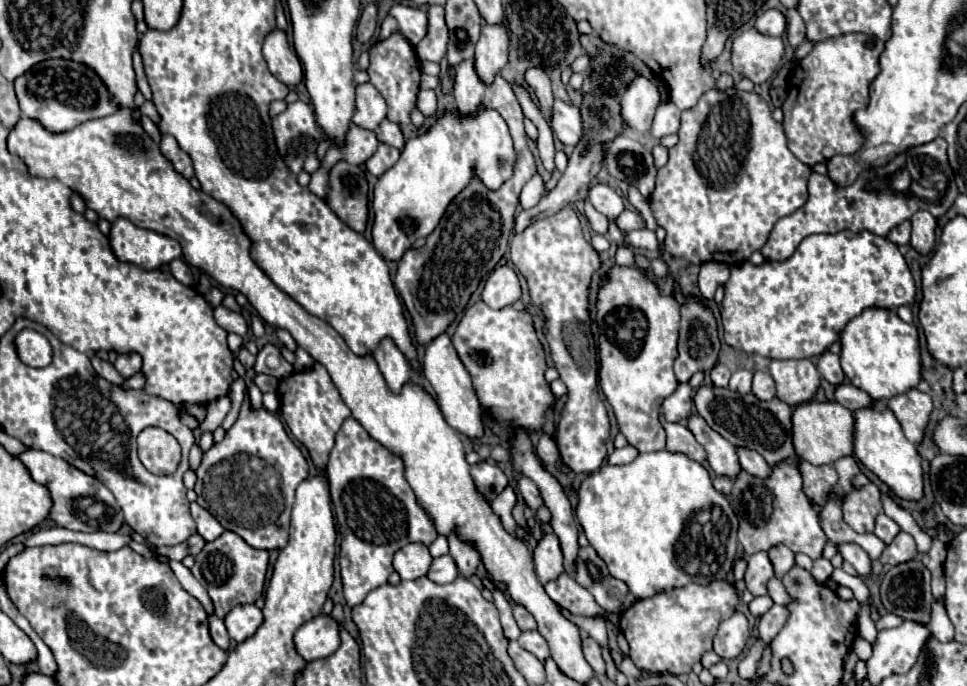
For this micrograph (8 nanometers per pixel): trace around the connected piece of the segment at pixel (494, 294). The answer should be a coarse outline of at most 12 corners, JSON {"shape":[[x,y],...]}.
{"shape":[[498,266],[482,300],[500,310],[520,298],[518,274]]}

